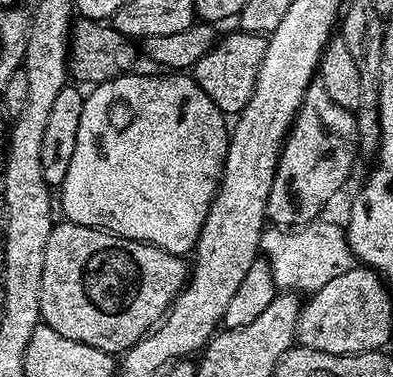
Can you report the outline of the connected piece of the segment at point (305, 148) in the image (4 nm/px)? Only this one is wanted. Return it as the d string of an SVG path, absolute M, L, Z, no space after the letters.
M313 80L306 88L302 108L292 121L292 129L284 140L284 148L276 165L267 221L273 227L302 227L319 219L324 205L339 192L358 159L356 115L330 100L330 95Z

